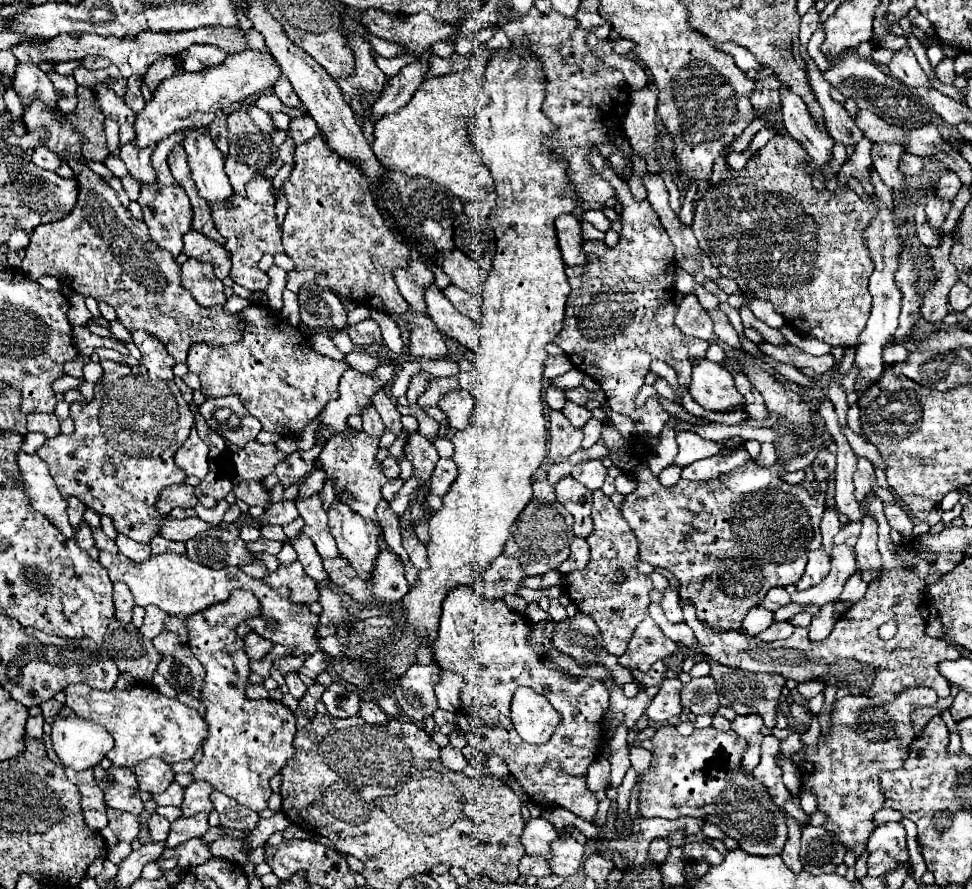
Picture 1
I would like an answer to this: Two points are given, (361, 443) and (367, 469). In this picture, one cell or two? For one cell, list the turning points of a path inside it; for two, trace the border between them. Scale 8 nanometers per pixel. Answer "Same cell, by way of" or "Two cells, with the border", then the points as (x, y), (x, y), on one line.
Same cell, by way of (358, 458)

